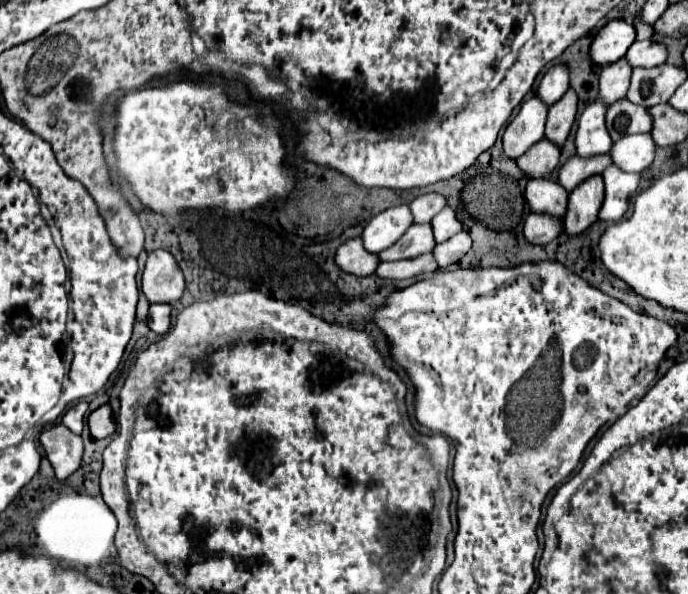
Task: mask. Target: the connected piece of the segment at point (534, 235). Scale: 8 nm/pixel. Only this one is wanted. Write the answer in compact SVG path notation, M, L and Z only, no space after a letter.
M529 214L525 220L525 238L533 244L547 244L563 232L563 220L551 214Z

